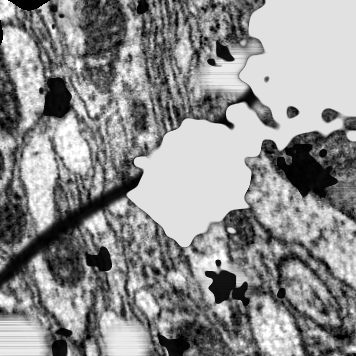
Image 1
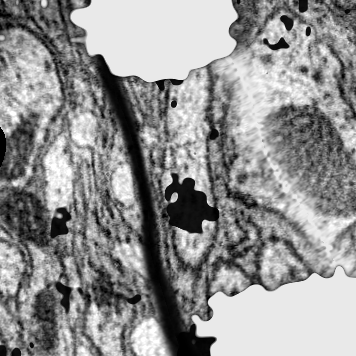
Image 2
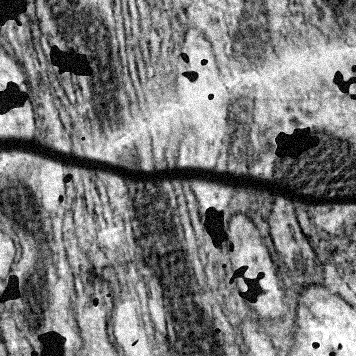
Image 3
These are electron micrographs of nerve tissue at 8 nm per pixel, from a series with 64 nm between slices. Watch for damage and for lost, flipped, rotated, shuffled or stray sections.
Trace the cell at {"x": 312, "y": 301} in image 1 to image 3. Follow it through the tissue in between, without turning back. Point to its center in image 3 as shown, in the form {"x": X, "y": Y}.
{"x": 283, "y": 225}

